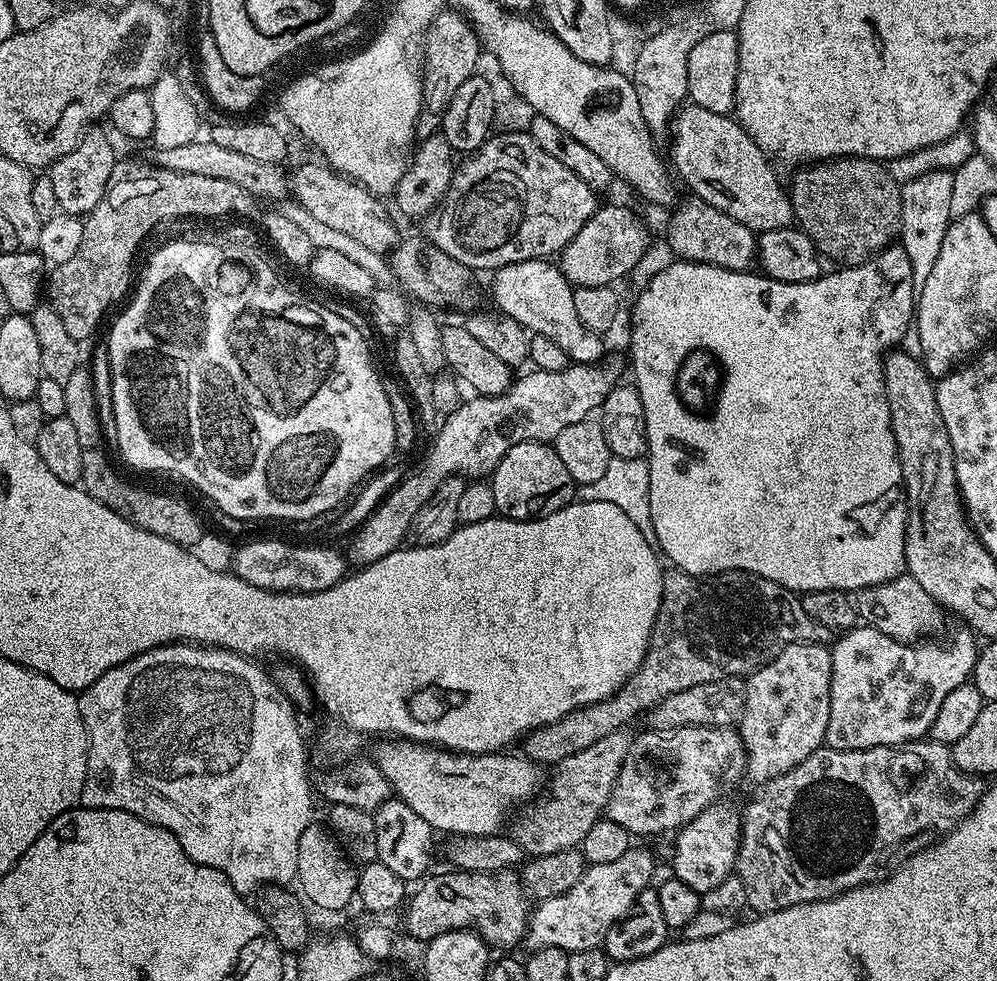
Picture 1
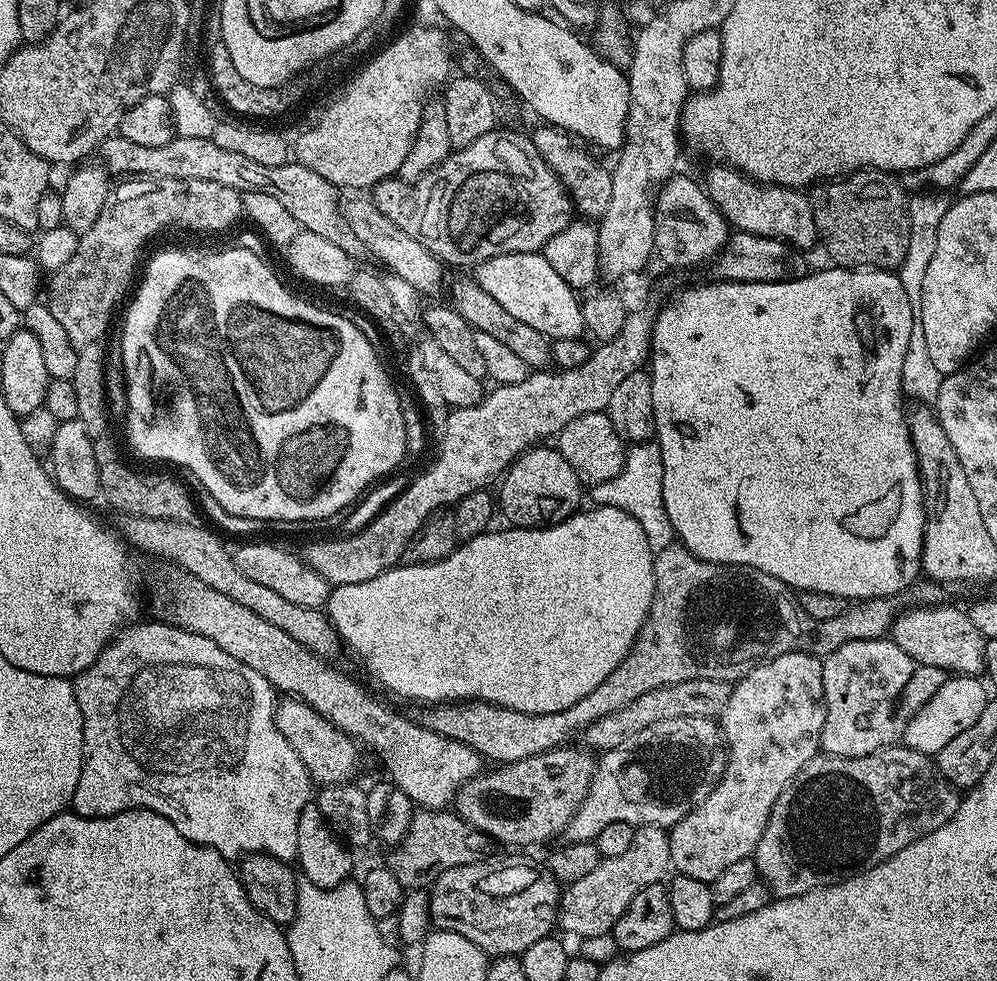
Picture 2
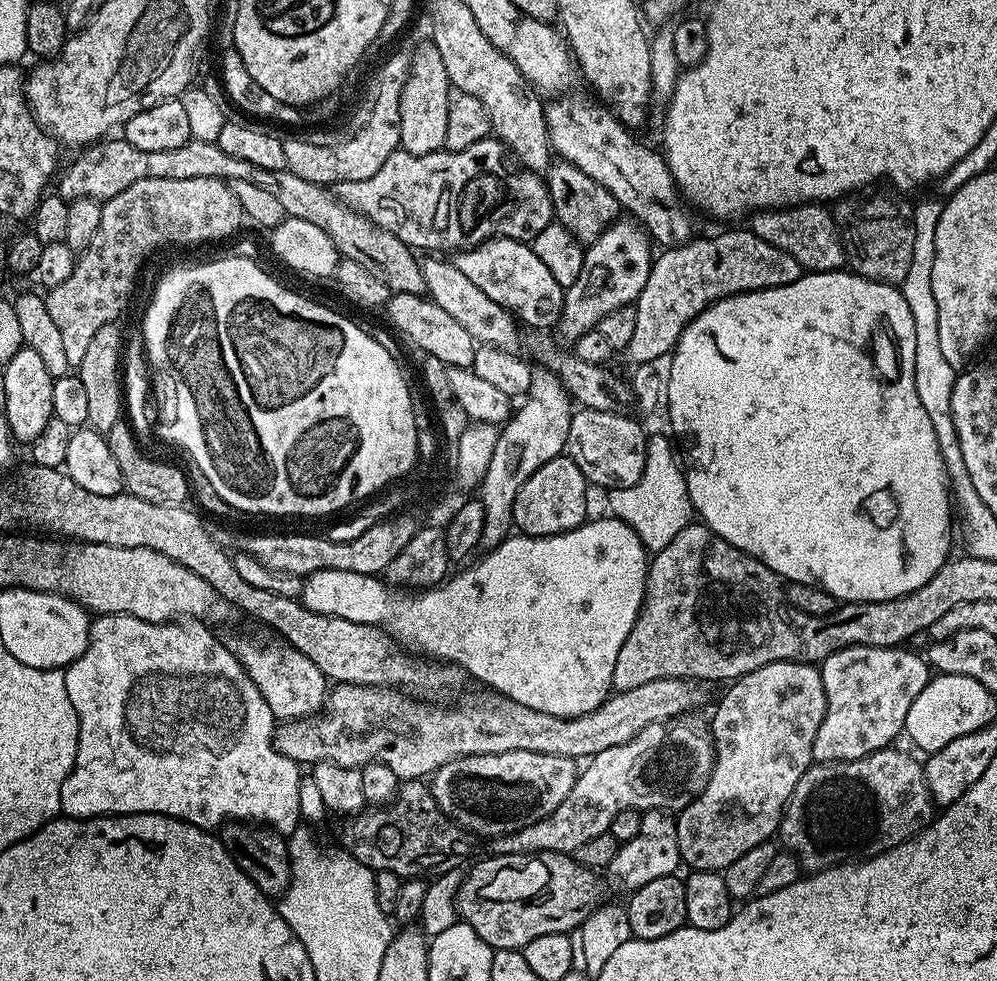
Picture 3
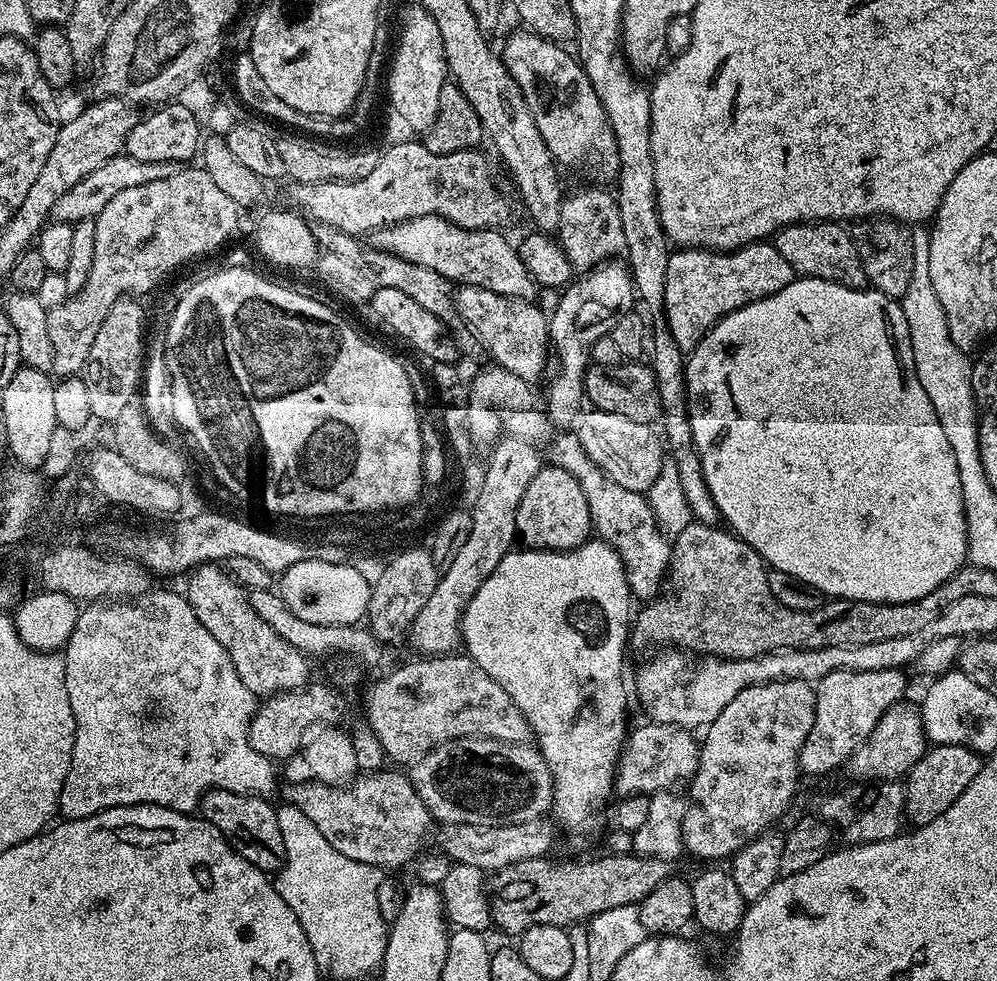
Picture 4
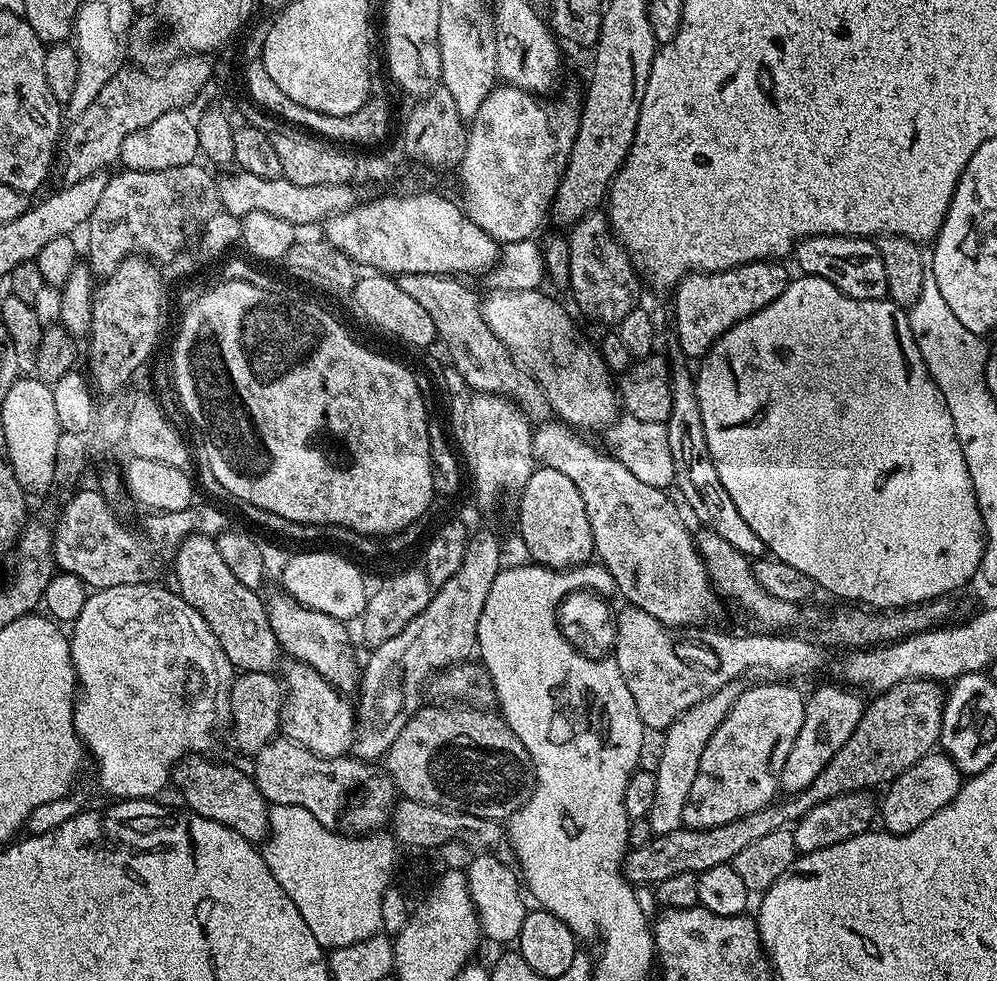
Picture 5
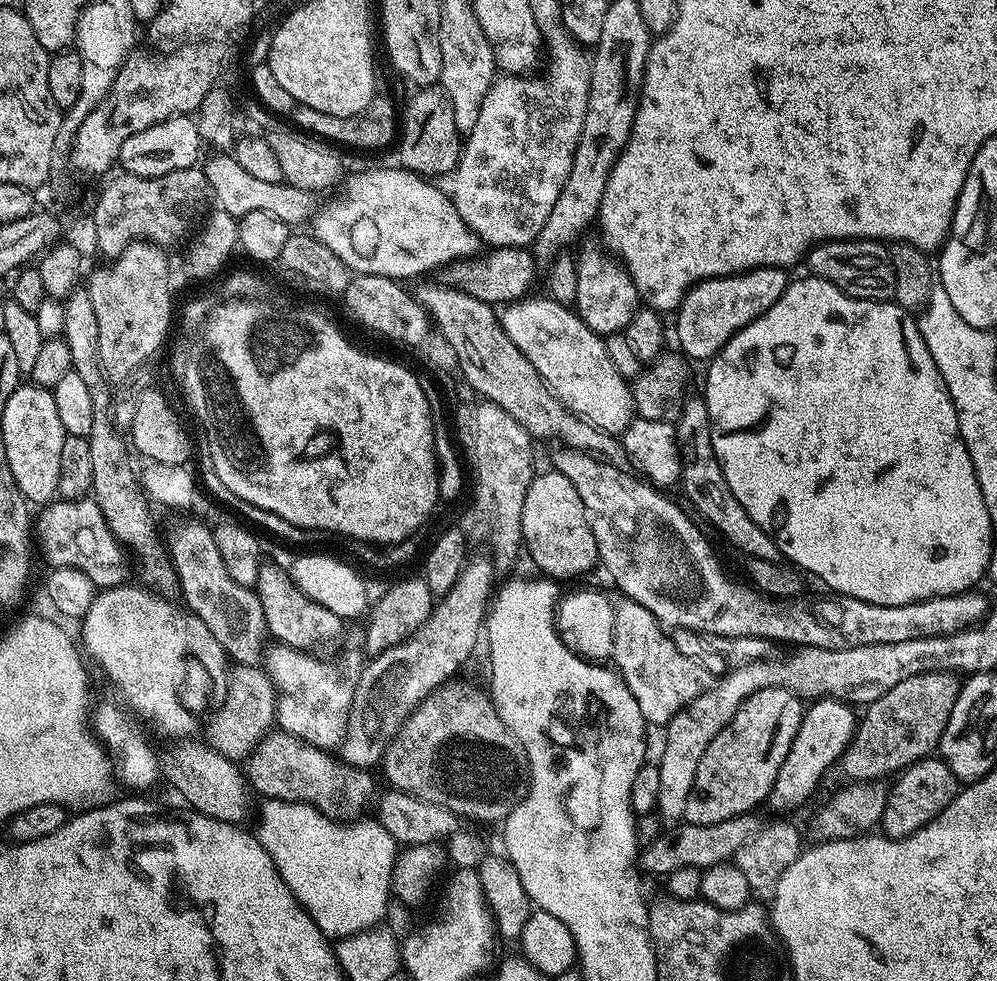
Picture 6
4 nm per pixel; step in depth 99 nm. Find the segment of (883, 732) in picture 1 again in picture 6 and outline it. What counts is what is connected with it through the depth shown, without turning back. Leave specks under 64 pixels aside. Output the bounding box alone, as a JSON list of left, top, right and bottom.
[766,698,858,814]

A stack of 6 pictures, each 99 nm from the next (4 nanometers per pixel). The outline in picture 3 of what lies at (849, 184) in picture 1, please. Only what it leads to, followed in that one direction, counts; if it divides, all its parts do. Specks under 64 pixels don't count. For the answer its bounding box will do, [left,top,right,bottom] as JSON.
[831,194,914,285]

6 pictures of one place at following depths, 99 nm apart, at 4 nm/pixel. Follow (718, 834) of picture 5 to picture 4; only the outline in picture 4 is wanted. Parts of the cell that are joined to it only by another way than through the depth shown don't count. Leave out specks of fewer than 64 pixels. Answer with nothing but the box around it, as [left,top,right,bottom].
[490,702,926,938]

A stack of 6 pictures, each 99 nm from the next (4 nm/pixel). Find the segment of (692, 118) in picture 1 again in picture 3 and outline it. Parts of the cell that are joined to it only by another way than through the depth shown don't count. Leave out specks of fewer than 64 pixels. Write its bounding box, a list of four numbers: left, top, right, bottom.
[750,203,846,272]

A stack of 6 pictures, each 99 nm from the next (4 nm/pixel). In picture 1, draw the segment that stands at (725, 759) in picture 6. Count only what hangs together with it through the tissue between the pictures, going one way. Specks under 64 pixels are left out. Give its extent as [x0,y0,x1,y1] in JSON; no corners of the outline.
[671,644,832,894]

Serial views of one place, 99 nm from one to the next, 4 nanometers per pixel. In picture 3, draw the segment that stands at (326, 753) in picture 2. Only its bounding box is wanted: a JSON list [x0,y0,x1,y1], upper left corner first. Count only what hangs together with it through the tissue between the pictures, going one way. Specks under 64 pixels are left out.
[226,636,330,721]

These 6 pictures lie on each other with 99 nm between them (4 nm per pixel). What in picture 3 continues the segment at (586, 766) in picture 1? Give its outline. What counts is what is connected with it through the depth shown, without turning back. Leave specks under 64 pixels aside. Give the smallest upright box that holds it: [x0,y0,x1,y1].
[430,750,577,838]

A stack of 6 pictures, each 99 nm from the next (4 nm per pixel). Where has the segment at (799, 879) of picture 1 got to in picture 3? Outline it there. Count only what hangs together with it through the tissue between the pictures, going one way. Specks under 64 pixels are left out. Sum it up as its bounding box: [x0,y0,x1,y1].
[778,746,934,873]

